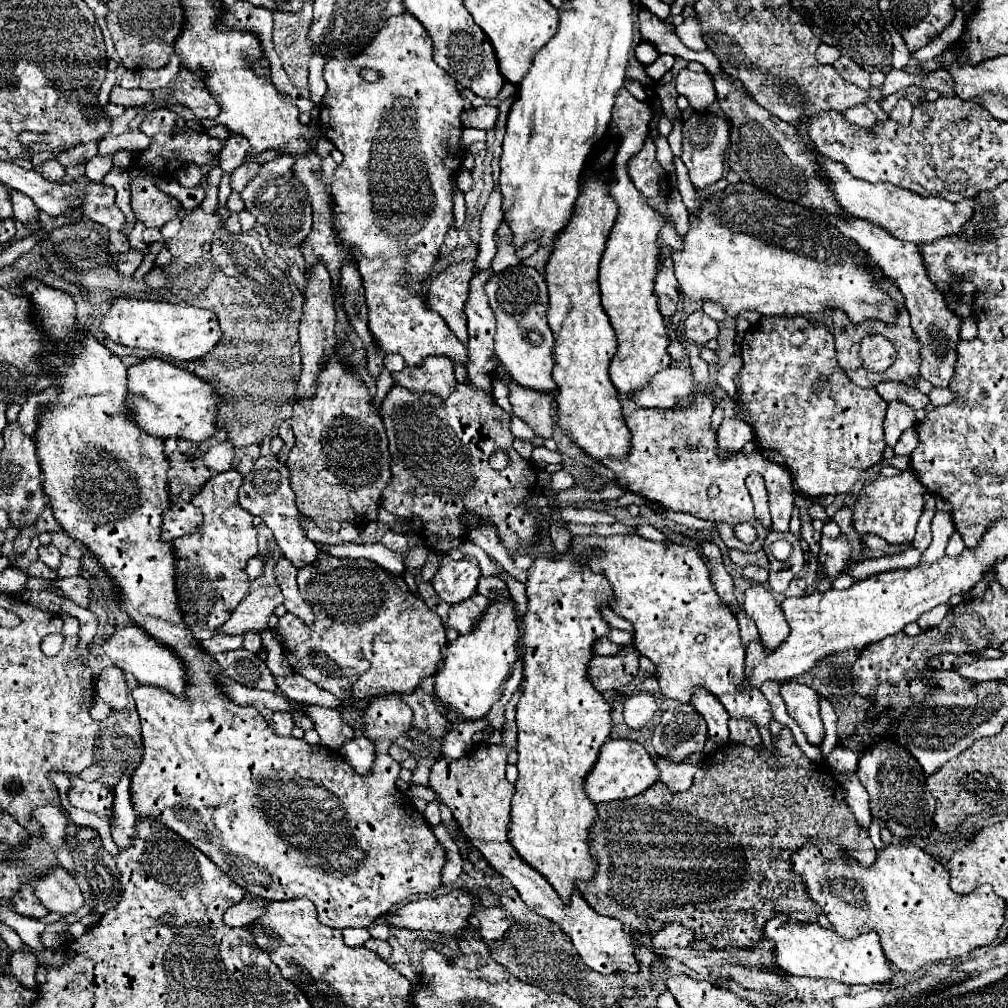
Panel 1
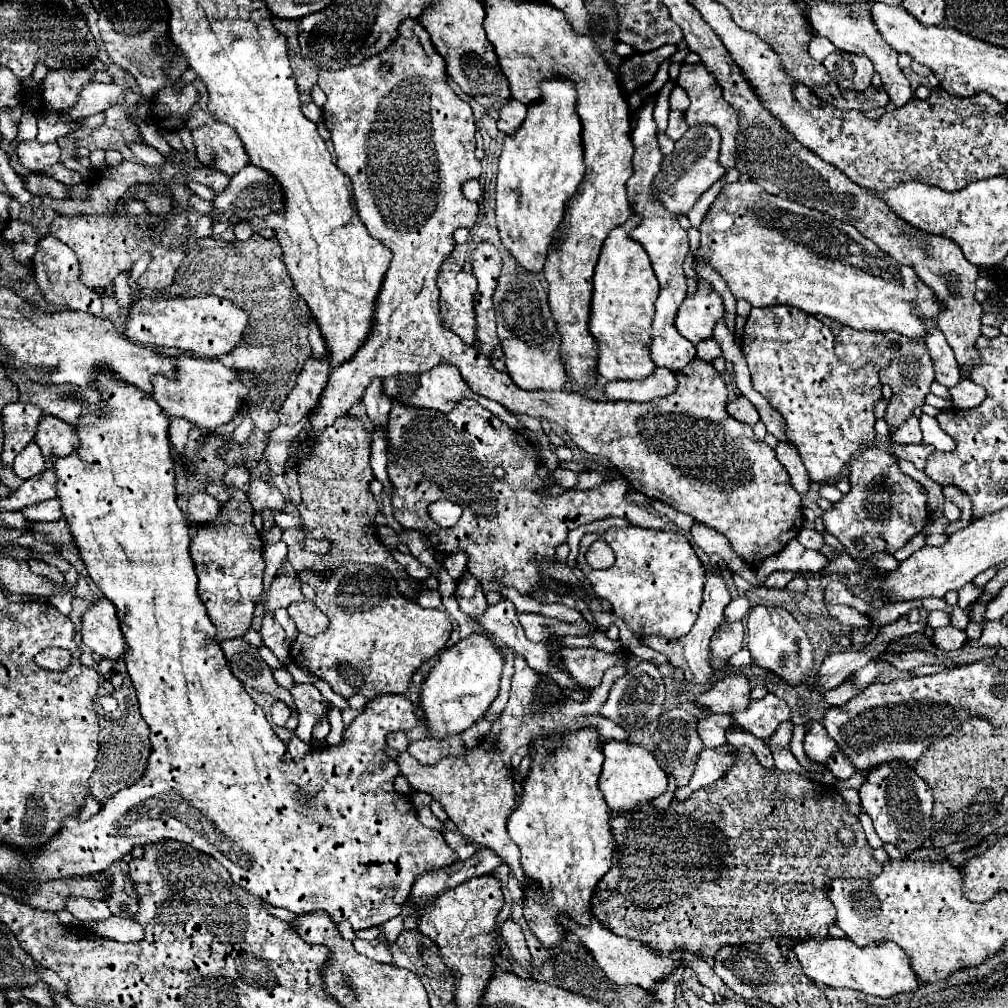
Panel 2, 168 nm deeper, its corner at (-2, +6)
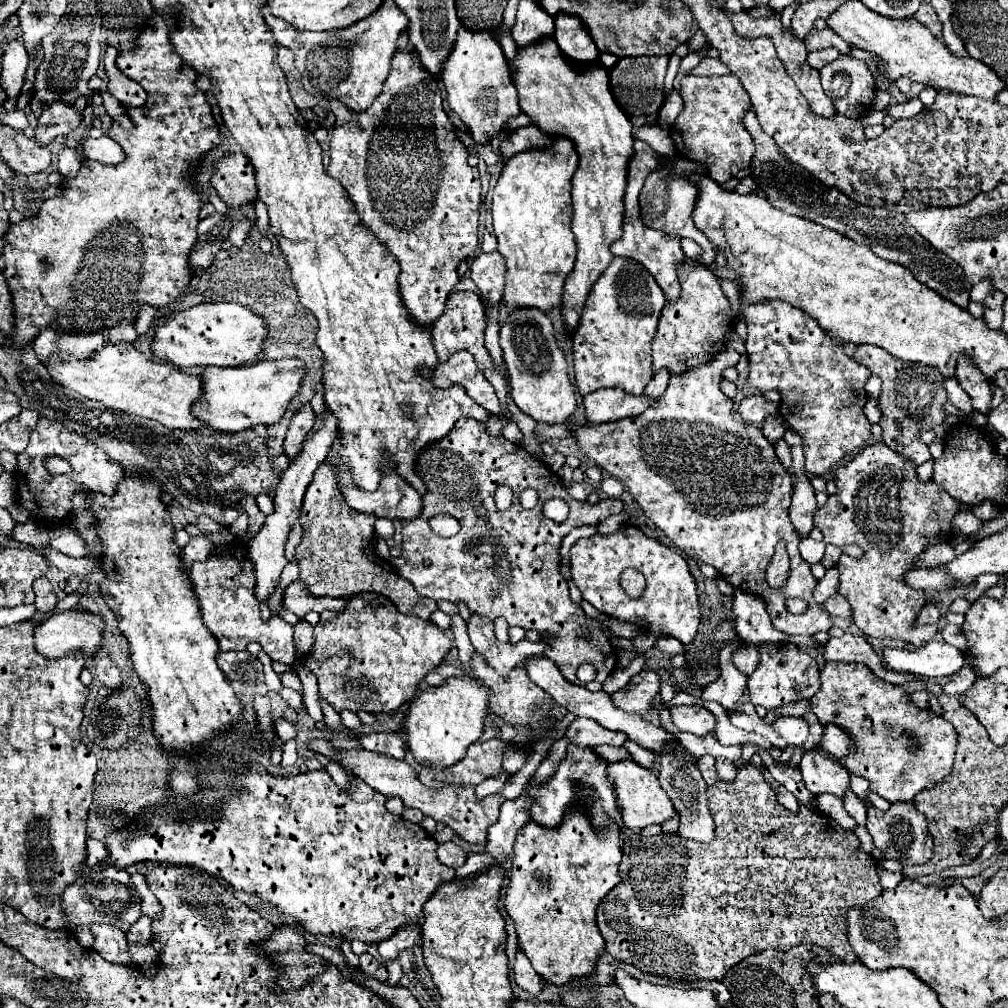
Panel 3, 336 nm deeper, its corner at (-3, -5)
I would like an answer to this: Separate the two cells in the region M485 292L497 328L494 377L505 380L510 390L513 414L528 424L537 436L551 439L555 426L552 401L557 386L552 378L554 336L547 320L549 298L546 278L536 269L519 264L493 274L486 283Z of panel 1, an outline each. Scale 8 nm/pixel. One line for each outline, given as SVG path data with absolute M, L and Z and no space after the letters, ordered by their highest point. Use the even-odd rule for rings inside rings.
M519 264L516 267L508 267L506 271L493 274L489 283L486 283L485 292L496 319L496 360L500 360L500 364L503 365L513 383L518 383L521 387L530 390L556 395L557 386L552 378L554 336L547 320L549 298L544 275L527 265Z
M496 360L495 378L502 378L510 390L509 401L514 415L528 424L533 432L544 440L551 439L555 421L552 419L553 393L544 393L513 383L500 360Z

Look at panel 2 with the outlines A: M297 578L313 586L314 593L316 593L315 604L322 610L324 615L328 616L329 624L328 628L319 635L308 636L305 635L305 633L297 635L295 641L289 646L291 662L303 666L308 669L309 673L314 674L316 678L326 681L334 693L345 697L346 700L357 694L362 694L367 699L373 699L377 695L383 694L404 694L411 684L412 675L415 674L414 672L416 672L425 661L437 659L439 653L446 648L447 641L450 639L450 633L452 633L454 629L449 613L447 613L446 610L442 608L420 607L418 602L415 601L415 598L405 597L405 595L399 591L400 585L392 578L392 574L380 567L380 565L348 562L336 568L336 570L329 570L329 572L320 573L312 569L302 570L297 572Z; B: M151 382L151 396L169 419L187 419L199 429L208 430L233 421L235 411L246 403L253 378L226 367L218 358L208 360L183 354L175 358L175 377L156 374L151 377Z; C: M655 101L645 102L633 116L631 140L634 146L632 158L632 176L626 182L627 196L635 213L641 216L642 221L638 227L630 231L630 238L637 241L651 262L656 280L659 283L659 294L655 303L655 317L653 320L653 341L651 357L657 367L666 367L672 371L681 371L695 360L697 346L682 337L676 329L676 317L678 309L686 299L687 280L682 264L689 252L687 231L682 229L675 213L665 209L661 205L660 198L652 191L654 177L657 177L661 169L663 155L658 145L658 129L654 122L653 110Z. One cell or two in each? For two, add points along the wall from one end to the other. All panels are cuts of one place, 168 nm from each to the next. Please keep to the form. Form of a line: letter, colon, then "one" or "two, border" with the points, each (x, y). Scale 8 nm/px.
A: one
B: one
C: one

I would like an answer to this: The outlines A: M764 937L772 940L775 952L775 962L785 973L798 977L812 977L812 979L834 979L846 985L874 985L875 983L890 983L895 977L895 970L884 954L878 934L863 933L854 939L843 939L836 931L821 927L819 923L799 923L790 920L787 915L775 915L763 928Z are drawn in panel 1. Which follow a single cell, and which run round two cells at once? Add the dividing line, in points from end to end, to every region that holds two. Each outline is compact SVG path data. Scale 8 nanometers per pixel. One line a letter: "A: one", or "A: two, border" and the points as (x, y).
A: one

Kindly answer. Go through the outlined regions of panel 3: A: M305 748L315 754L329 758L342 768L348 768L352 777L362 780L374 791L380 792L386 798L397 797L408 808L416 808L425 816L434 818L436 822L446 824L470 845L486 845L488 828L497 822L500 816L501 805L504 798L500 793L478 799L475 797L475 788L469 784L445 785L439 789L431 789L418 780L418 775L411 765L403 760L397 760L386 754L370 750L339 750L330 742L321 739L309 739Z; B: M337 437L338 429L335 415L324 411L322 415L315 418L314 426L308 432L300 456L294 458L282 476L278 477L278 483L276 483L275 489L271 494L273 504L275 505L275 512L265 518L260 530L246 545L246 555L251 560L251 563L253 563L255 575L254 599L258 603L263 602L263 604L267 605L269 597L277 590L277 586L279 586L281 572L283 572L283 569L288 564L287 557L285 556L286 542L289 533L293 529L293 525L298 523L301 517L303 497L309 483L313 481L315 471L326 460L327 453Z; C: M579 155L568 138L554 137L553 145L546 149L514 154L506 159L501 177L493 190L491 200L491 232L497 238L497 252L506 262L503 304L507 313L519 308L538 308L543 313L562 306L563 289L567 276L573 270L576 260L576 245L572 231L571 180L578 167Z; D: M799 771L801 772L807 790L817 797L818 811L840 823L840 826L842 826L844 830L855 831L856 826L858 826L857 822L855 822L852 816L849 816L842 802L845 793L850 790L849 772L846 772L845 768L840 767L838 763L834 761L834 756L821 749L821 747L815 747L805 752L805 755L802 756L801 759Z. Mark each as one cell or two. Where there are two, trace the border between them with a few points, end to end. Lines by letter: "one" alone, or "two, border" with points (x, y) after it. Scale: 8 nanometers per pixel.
A: one
B: one
C: one
D: two, border (815, 796), (819, 793), (832, 793), (842, 800)

